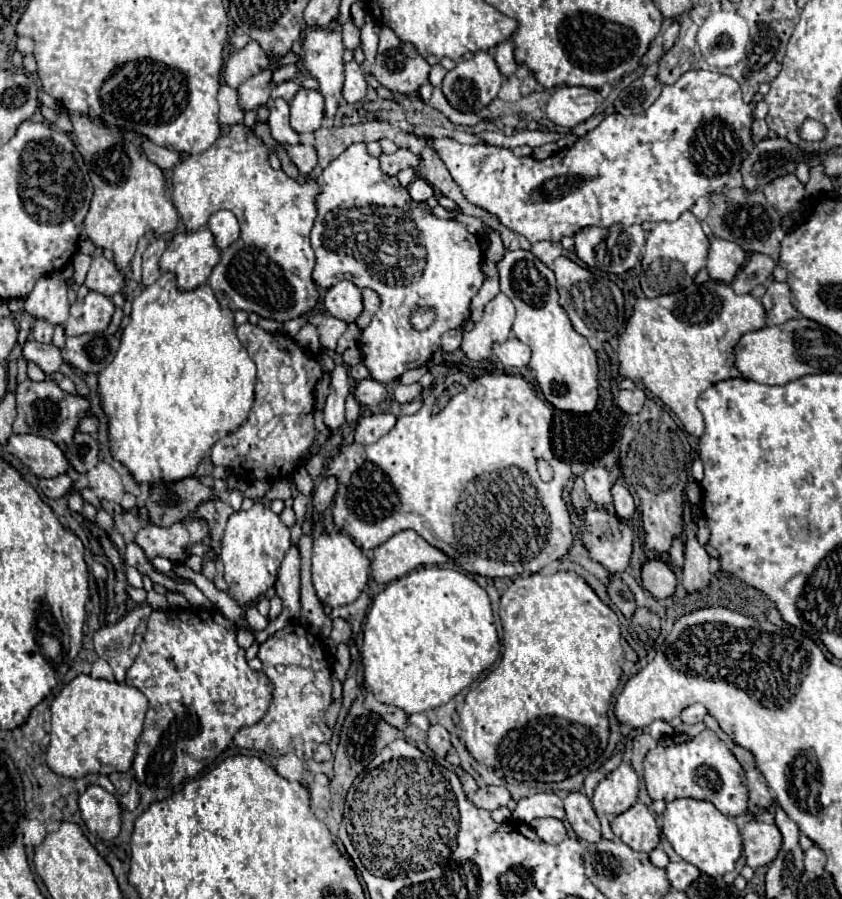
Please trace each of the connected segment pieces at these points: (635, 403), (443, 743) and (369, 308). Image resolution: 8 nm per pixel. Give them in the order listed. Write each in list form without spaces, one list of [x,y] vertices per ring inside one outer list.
[[[632,389],[632,391],[620,391],[616,397],[616,405],[628,413],[628,415],[636,415],[642,411],[646,401],[646,395],[642,389]]]
[[[430,725],[430,729],[428,729],[428,733],[426,733],[426,735],[428,735],[426,745],[428,745],[436,755],[446,757],[448,749],[452,747],[448,731],[446,731],[442,725]]]
[[[362,289],[362,299],[364,299],[364,313],[360,315],[360,319],[356,321],[356,325],[360,327],[360,329],[364,329],[368,323],[370,323],[370,319],[372,319],[372,315],[378,311],[378,307],[380,307],[380,297],[378,297],[378,293],[374,291],[374,289]]]

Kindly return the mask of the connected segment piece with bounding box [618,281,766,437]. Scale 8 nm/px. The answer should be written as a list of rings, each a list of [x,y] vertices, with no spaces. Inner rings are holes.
[[[708,281],[708,293],[706,285],[692,285],[686,287],[686,291],[660,295],[653,299],[640,299],[634,305],[634,315],[626,325],[626,331],[620,335],[618,343],[620,375],[632,379],[634,383],[642,383],[646,389],[650,389],[652,395],[662,399],[676,413],[676,417],[684,423],[686,433],[702,437],[704,417],[696,407],[696,399],[710,385],[740,375],[740,371],[734,365],[734,347],[738,345],[744,333],[758,331],[762,327],[766,327],[766,311],[760,299],[752,297],[750,293],[736,295],[732,287],[722,281]]]

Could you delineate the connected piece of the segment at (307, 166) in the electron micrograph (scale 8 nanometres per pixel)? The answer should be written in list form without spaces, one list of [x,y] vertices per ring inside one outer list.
[[[298,143],[298,145],[288,145],[286,151],[288,151],[290,159],[294,161],[294,165],[298,167],[298,171],[302,175],[308,175],[316,167],[316,163],[318,163],[316,149],[314,147],[308,147],[308,145]]]

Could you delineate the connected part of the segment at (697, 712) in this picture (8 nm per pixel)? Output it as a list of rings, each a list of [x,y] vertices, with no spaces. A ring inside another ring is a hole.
[[[696,703],[696,705],[690,705],[690,707],[686,707],[686,709],[682,711],[680,719],[682,719],[686,725],[692,725],[692,723],[698,723],[698,721],[702,721],[706,713],[708,713],[708,711],[706,711],[706,707],[704,707],[704,705],[700,705],[700,703]]]

